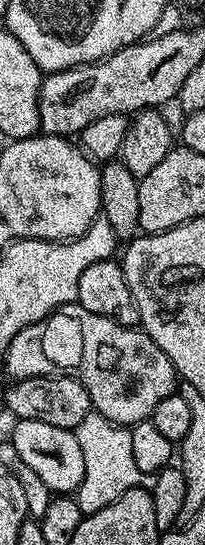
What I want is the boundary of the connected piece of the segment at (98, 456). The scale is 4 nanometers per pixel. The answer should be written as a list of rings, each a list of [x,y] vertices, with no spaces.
[[[91,413],[75,427],[74,436],[80,441],[80,453],[84,453],[84,481],[78,486],[76,498],[83,516],[96,513],[112,501],[119,499],[128,489],[143,486],[144,474],[136,467],[132,457],[131,428],[113,423],[108,417]]]

